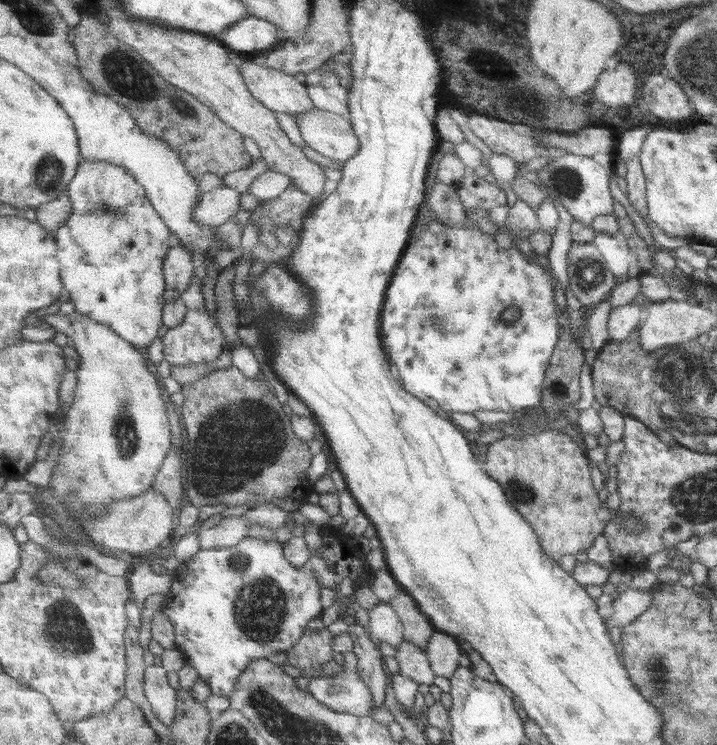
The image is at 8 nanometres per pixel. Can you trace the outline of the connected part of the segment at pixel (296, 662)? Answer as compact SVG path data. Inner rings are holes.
M327 627L307 629L301 641L292 650L288 650L289 664L307 672L312 676L311 679L327 676L324 667L334 661L334 639L335 635Z

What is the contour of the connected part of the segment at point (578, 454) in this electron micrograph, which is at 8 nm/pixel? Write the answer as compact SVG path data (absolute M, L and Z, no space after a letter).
M540 429L534 435L506 435L489 445L486 470L494 479L505 487L509 498L514 498L514 506L522 510L522 514L530 521L530 526L537 532L542 550L548 556L561 557L564 554L573 554L587 550L592 546L594 539L602 535L610 521L618 519L625 533L641 533L643 524L631 512L619 514L619 510L608 509L607 504L602 504L598 491L592 486L588 460L582 448L576 444L576 434L573 430Z

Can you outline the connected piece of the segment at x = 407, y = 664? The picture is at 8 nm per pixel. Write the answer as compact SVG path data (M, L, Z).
M405 640L396 660L399 662L400 673L420 684L434 686L438 674L433 669L428 653L420 645Z

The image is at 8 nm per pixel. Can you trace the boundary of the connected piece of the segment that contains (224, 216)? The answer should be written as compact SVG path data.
M226 185L205 192L198 201L195 217L203 224L222 226L242 210L242 193Z

